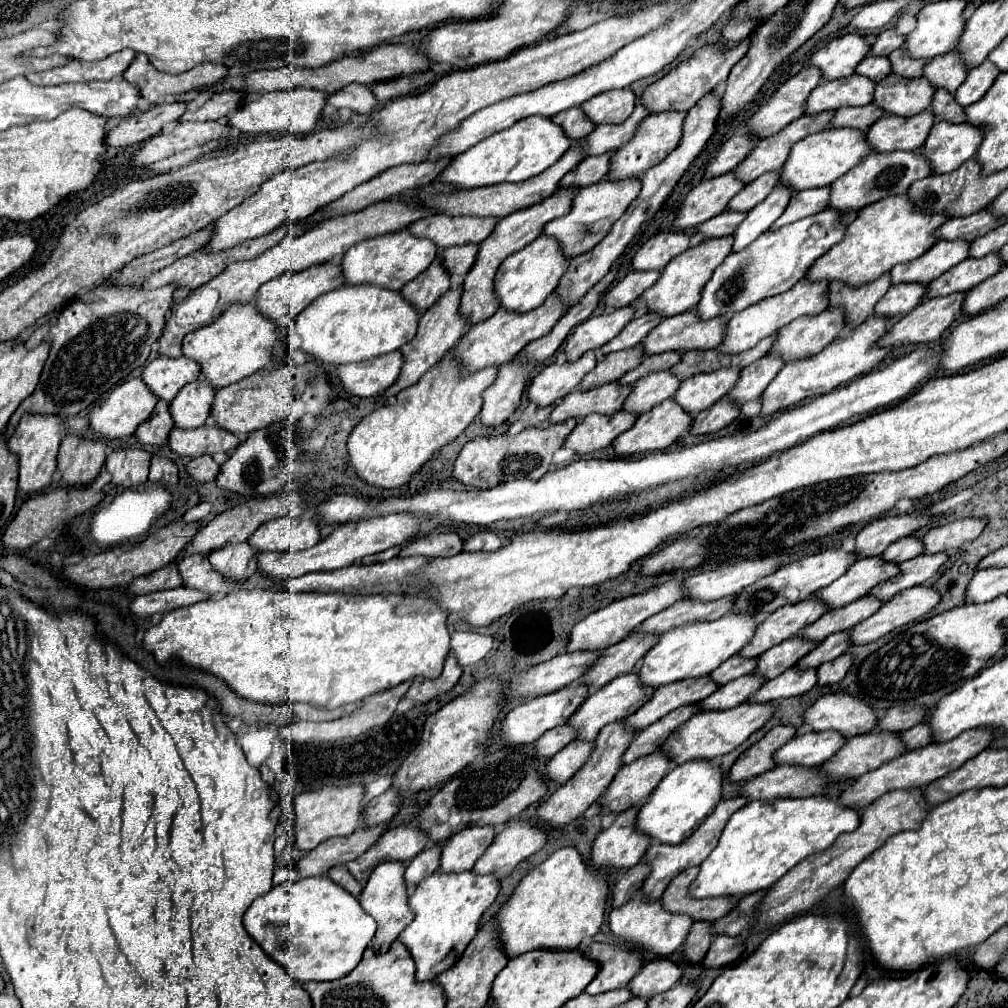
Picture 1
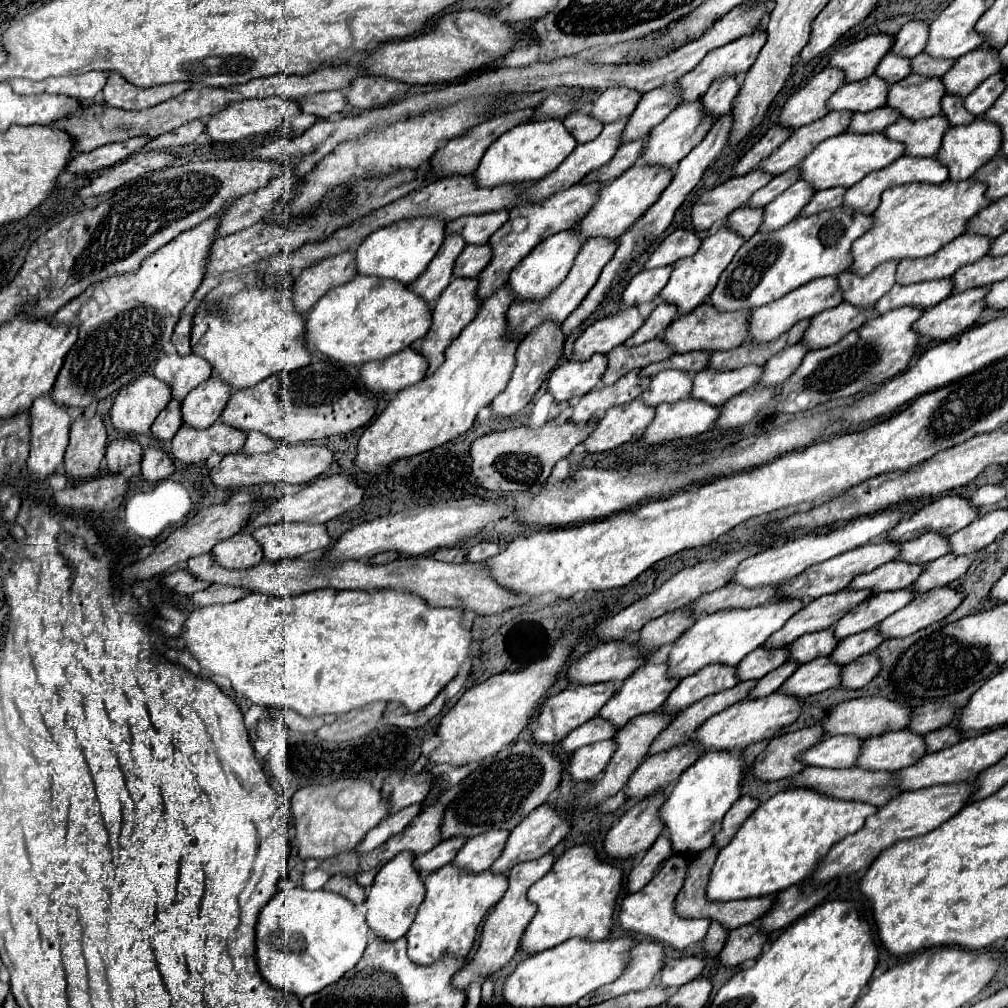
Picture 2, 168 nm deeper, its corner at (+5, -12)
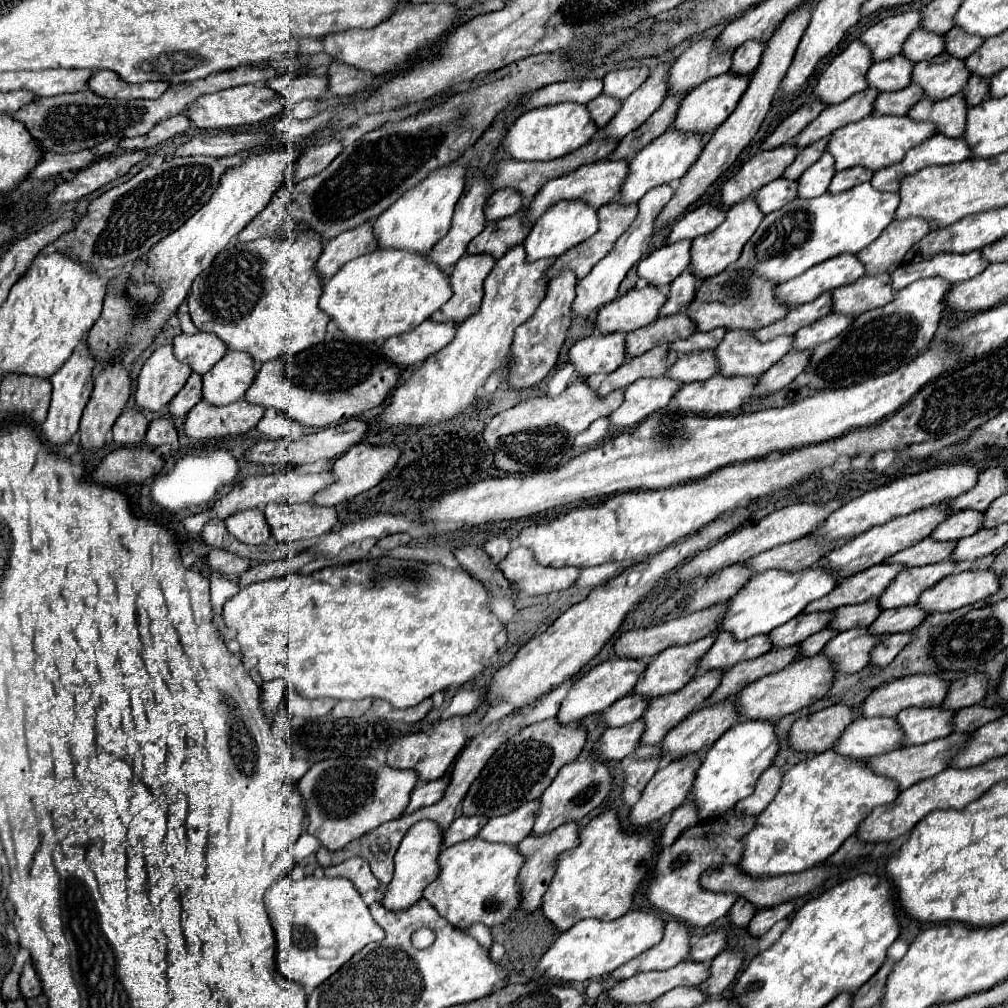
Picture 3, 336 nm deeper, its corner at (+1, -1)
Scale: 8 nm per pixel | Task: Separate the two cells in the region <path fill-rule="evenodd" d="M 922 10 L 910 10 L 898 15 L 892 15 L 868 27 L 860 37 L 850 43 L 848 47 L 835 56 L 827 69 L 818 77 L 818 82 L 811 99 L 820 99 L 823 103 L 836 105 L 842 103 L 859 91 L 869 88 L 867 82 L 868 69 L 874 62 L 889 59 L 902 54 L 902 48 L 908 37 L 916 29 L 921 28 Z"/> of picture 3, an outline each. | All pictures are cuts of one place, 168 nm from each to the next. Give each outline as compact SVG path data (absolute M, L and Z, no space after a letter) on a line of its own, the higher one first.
M922 10L892 15L868 27L859 40L871 51L874 62L902 54L908 37L921 28Z
M859 38L830 63L818 77L811 99L820 99L828 106L836 105L869 88L867 72L874 60L871 51Z

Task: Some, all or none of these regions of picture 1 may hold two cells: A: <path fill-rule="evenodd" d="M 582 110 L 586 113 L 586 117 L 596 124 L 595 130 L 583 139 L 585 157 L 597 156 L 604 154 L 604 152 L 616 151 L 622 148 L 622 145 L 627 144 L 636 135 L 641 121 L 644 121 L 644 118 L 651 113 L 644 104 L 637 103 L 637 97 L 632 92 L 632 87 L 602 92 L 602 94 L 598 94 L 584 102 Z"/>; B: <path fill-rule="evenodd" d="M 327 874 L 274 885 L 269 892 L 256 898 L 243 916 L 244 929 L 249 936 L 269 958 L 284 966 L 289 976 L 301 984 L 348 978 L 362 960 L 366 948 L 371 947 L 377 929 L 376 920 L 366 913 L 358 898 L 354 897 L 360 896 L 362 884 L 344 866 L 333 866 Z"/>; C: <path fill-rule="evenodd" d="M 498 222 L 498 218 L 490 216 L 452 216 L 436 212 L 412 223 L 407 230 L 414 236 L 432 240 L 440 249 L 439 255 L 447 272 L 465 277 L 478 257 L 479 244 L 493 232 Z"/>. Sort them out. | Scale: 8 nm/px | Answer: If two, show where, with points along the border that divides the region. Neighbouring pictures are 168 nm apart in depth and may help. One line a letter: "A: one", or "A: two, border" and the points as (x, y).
A: two, border (637, 103), (621, 123), (602, 123), (596, 125)
B: two, border (327, 876), (335, 883), (344, 887), (353, 896)
C: two, border (478, 245), (472, 242), (461, 243), (440, 250)

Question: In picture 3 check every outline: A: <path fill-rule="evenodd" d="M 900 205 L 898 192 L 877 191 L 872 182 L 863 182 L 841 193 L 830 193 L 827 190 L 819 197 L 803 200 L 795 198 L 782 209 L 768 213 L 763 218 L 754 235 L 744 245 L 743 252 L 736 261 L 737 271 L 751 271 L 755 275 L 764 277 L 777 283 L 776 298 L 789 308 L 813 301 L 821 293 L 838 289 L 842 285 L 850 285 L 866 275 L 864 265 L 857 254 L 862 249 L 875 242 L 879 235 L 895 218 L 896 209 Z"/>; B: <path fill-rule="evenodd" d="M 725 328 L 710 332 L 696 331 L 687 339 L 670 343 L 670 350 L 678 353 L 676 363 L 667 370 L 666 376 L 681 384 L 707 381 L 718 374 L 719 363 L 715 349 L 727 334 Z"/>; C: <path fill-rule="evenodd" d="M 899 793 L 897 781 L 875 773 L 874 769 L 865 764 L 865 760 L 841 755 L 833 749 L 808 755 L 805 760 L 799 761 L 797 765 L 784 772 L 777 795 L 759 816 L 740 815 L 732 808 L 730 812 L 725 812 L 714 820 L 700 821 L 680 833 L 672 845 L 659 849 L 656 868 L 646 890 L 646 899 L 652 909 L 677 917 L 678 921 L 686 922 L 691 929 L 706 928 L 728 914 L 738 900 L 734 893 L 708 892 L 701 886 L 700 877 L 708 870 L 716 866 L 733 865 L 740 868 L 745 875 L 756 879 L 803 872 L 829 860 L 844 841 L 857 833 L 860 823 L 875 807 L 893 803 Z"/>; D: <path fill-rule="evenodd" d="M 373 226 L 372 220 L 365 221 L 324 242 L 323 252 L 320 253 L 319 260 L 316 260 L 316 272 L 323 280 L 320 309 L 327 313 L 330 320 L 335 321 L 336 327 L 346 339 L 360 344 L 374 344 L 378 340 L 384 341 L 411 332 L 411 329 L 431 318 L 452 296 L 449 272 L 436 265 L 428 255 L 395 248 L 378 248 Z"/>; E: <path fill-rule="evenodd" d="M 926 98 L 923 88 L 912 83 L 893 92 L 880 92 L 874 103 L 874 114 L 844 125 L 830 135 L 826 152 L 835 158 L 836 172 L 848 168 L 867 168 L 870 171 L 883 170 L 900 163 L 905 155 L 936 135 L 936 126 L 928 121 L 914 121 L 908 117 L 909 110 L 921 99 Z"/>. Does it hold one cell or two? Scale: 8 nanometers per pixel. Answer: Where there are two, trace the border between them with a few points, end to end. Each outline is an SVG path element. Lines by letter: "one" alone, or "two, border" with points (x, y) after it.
A: two, border (856, 254), (843, 252), (832, 256), (797, 276), (777, 283)
B: two, border (714, 349), (692, 350), (679, 355)
C: two, border (757, 816), (754, 825), (742, 839), (743, 851), (737, 866)
D: two, border (378, 248), (349, 260), (333, 276), (323, 281)
E: two, border (874, 114), (891, 114), (907, 115)

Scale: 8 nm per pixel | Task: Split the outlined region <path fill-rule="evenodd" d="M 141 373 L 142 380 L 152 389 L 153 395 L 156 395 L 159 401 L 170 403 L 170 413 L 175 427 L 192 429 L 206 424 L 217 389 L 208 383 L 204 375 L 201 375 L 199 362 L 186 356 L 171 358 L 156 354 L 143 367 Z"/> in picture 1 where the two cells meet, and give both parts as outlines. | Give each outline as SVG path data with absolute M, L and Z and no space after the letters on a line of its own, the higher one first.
M156 354L141 372L141 378L159 401L172 403L186 384L201 375L199 362L186 356L171 358Z
M198 375L196 380L186 384L170 403L175 427L192 429L206 424L216 392L204 375Z

